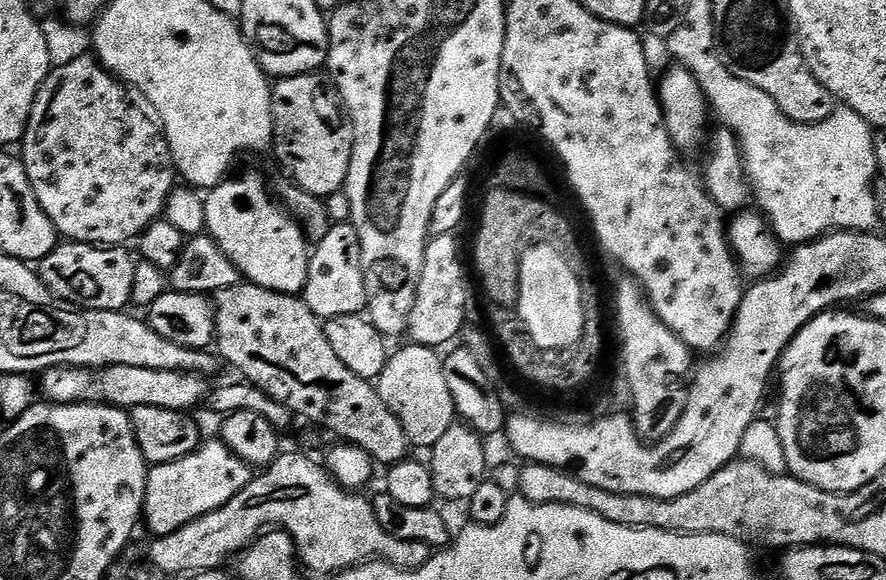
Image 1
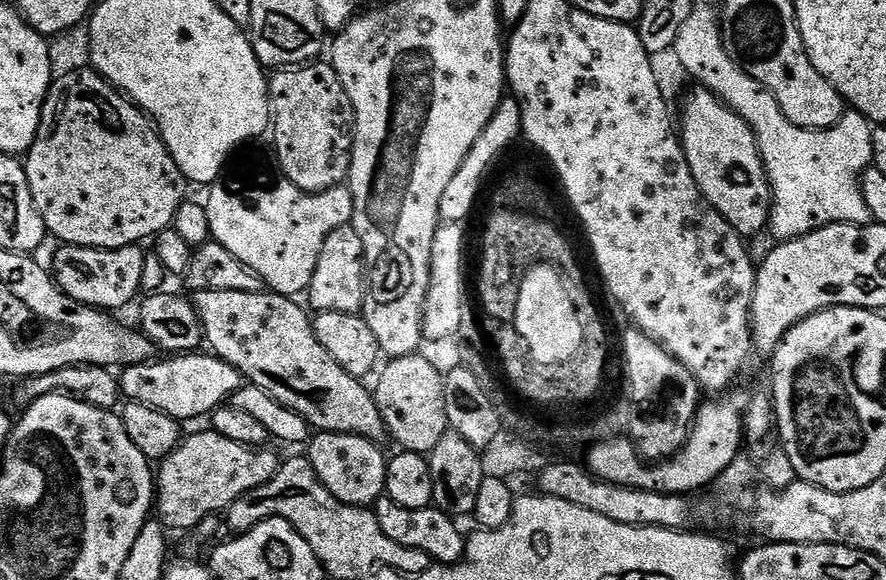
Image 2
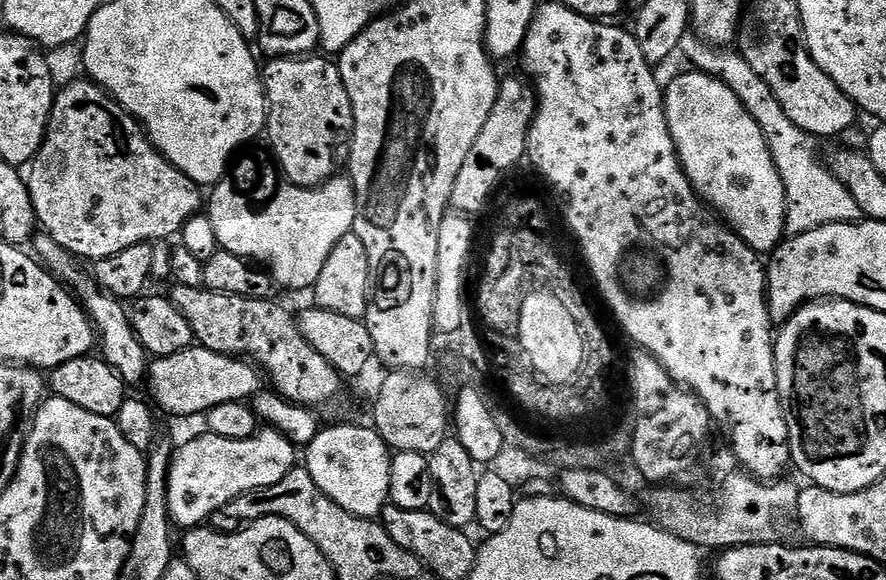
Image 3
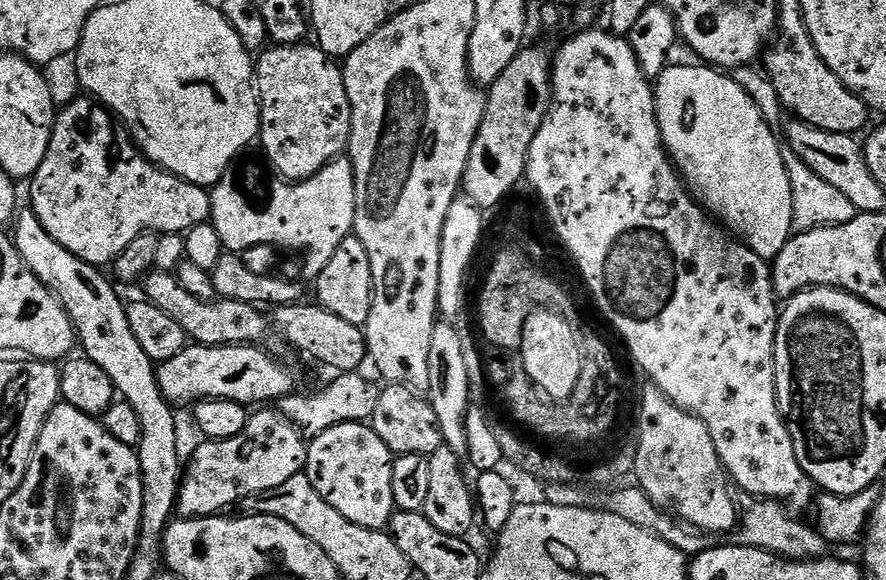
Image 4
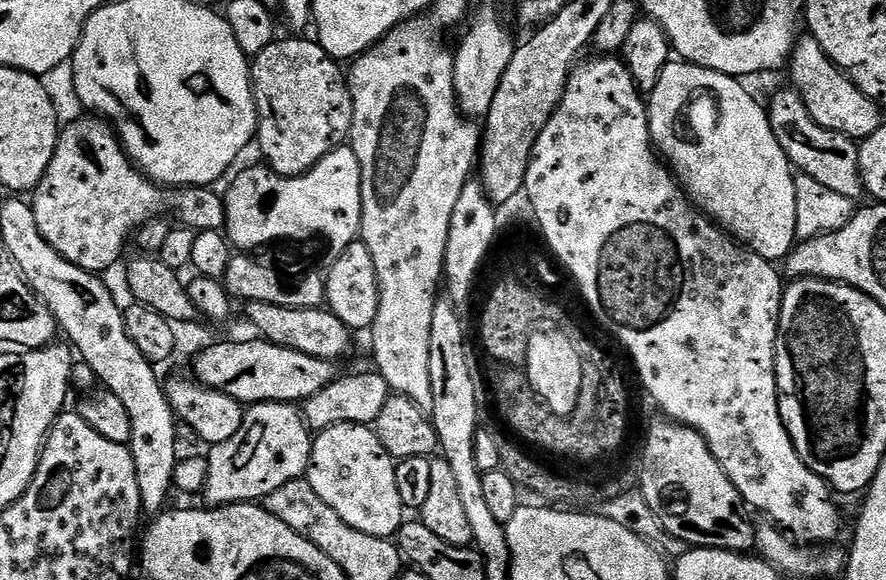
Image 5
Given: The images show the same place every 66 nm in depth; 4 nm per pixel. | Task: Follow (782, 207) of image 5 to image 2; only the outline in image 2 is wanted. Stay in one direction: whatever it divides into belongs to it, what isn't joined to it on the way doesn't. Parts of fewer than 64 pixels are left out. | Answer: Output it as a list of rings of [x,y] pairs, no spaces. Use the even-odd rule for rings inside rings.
[[[696,86],[693,87],[693,89],[692,93],[689,91],[687,95],[683,97],[682,105],[684,104],[684,109],[681,110],[680,116],[678,112],[678,135],[680,137],[680,143],[684,145],[686,162],[694,174],[694,182],[699,186],[700,193],[703,194],[708,202],[714,206],[714,210],[718,210],[718,214],[722,214],[722,218],[726,218],[726,222],[730,222],[730,226],[736,231],[736,233],[745,238],[756,236],[763,230],[763,228],[765,231],[765,229],[769,227],[772,219],[772,187],[768,185],[768,176],[764,173],[764,163],[760,157],[760,151],[756,145],[754,134],[750,130],[750,126],[744,121],[744,119],[742,119],[742,117],[738,114],[734,114],[734,110],[727,108],[727,106],[724,105],[724,101],[718,99],[716,95],[709,92],[707,88]]]

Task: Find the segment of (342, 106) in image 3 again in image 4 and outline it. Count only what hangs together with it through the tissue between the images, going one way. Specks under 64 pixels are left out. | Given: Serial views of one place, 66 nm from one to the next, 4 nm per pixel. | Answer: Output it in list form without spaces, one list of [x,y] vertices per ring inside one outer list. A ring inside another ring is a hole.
[[[301,42],[265,47],[254,64],[254,87],[260,102],[258,144],[264,147],[264,152],[268,155],[267,163],[285,180],[308,180],[321,172],[329,162],[339,160],[347,153],[352,133],[352,107],[346,94],[344,70],[315,43]]]

